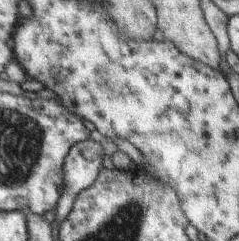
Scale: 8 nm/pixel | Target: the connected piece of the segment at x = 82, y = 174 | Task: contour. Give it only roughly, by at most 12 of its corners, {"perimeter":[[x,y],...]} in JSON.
{"perimeter":[[73,145],[64,157],[64,191],[55,210],[62,222],[77,195],[91,187],[103,149]]}

